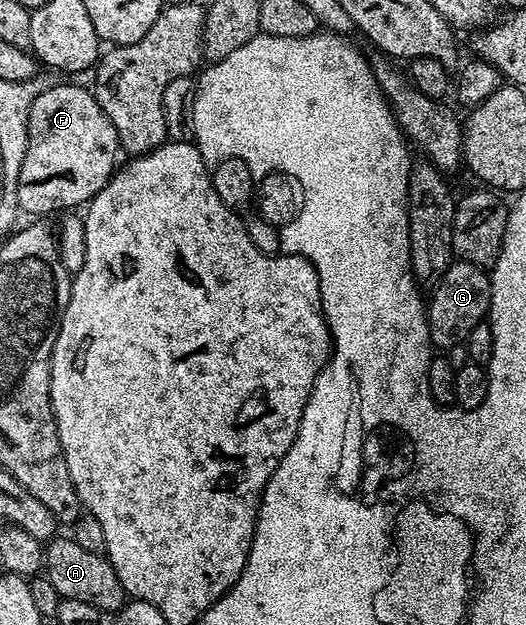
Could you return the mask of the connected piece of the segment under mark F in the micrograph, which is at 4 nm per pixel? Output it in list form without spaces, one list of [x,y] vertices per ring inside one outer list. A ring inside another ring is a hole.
[[[59,84],[40,92],[30,109],[24,133],[26,155],[24,164],[20,164],[18,181],[18,209],[23,215],[50,216],[46,214],[53,210],[66,210],[69,206],[78,205],[81,207],[99,194],[116,173],[119,165],[118,154],[120,155],[116,128],[112,128],[112,120],[108,120],[108,116],[87,87],[85,90],[82,86]]]

